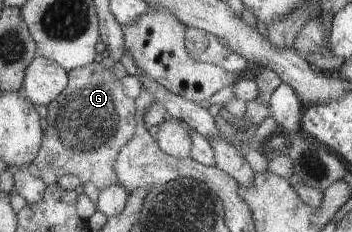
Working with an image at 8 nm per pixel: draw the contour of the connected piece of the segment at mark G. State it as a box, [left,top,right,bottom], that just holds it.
[28,61,139,187]

